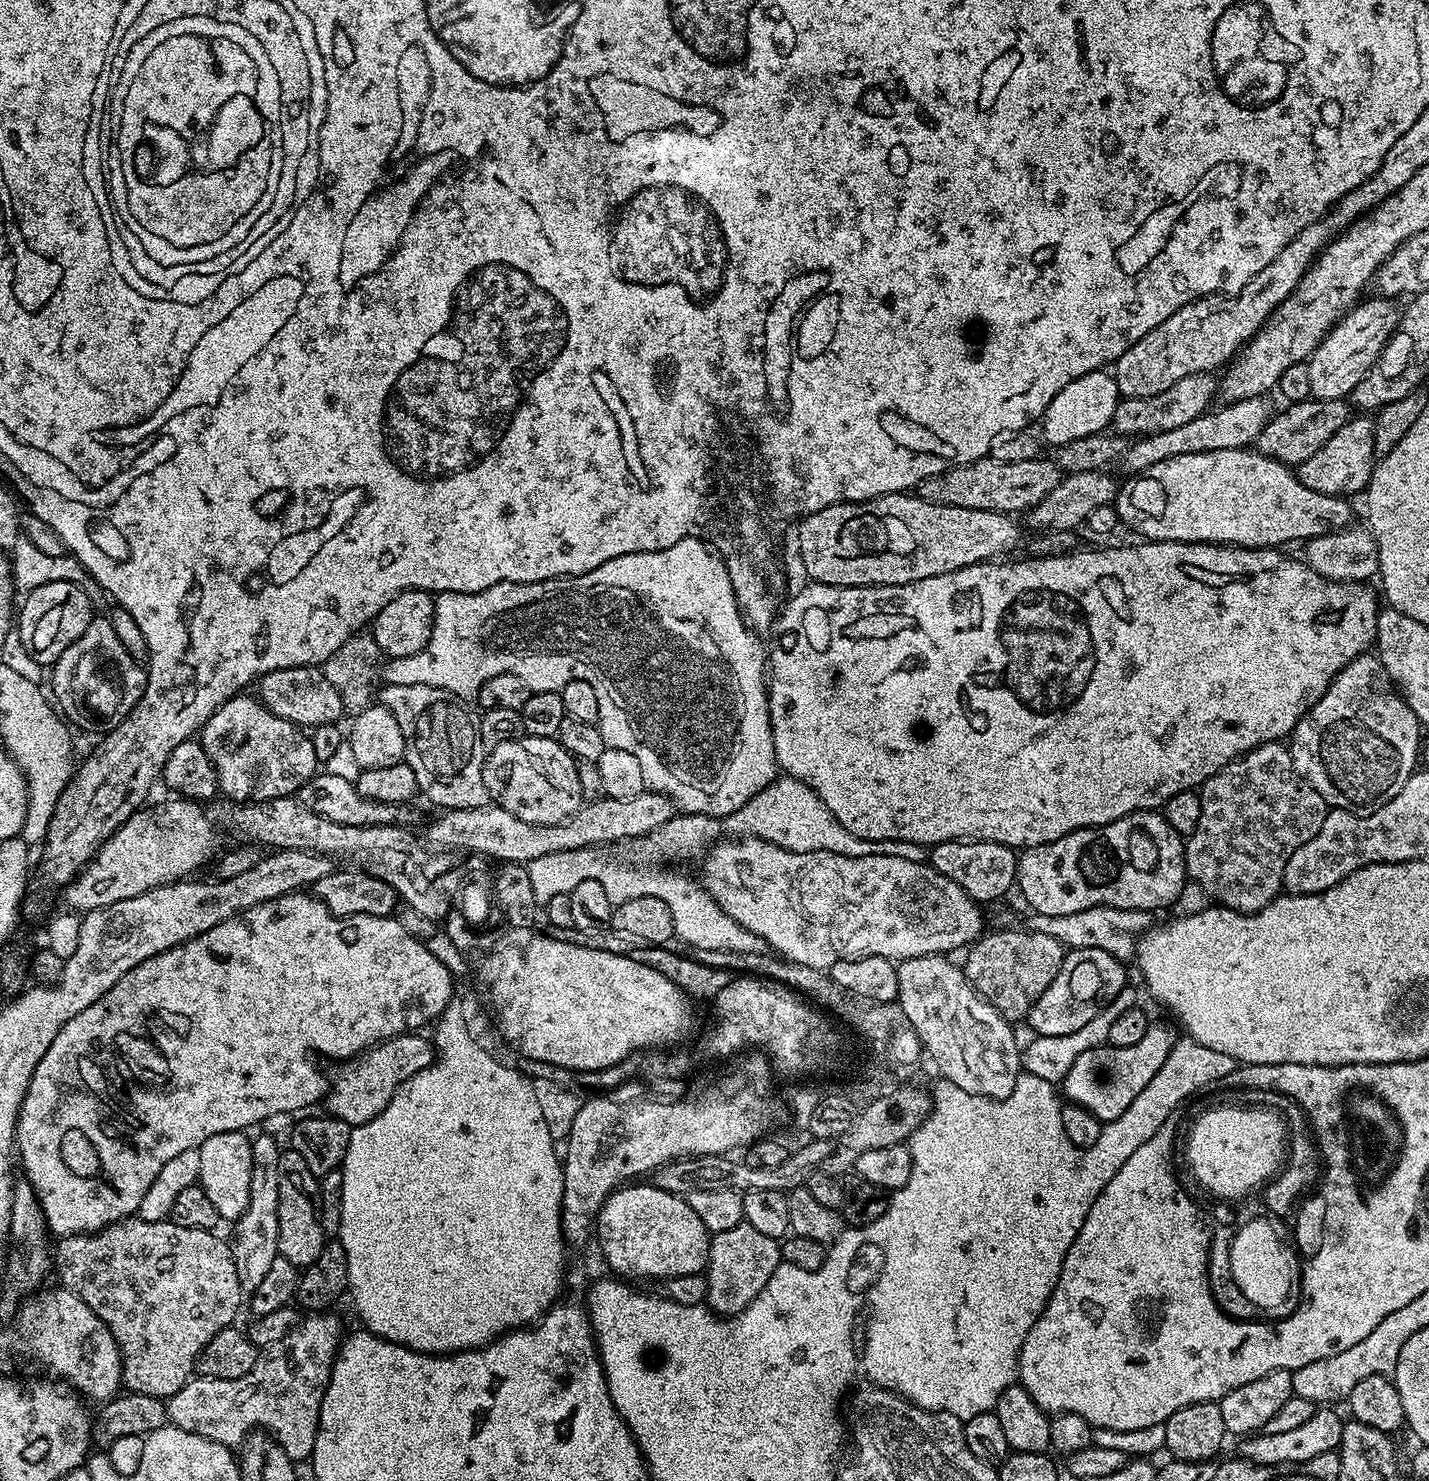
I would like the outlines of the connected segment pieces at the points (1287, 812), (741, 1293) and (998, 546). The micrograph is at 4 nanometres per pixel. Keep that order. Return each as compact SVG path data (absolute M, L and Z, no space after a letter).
M1283 743L1259 744L1249 752L1232 760L1221 772L1200 785L1202 818L1186 838L1184 871L1187 879L1202 886L1212 902L1235 912L1256 912L1281 895L1286 862L1298 846L1306 846L1330 811L1327 802L1296 773L1291 751Z
M743 1223L734 1230L722 1230L711 1237L708 1245L708 1282L707 1307L721 1318L735 1318L758 1298L762 1286L770 1280L770 1274L782 1263L780 1244L766 1234L758 1234L754 1226Z
M891 492L889 496L879 496L873 500L859 500L853 504L835 504L826 506L814 514L803 517L799 521L800 533L796 540L800 543L800 564L808 575L809 581L817 584L829 584L839 588L867 588L877 584L909 584L918 582L922 578L930 578L938 574L950 574L959 568L965 568L971 564L982 564L995 561L1003 552L1012 552L1020 544L1020 528L1015 524L1011 515L1002 512L987 512L986 510L966 510L962 506L946 506L935 504L929 500L923 500L918 494L905 494L903 492Z

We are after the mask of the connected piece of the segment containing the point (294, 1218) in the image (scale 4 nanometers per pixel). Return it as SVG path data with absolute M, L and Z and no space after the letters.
M281 1151L278 1158L278 1254L298 1269L312 1265L326 1243L320 1217L320 1181L310 1174L302 1154Z

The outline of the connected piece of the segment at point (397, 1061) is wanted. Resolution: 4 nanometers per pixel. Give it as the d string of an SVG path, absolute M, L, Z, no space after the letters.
M405 1034L392 1036L382 1044L375 1044L359 1056L341 1063L340 1073L332 1084L328 1096L326 1092L326 1104L328 1100L327 1115L337 1116L342 1122L353 1126L370 1122L390 1102L390 1098L414 1074L426 1070L434 1062L434 1045L427 1035Z

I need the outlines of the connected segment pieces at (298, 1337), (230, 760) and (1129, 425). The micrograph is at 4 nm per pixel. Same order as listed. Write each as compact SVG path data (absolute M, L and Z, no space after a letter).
M312 1314L307 1318L301 1319L289 1336L282 1338L278 1343L273 1344L271 1348L267 1349L266 1354L261 1355L257 1359L254 1370L250 1370L250 1374L246 1374L237 1380L209 1380L207 1378L193 1378L184 1385L182 1390L178 1390L178 1394L167 1397L167 1419L174 1427L180 1427L182 1430L193 1432L201 1435L202 1438L212 1439L214 1442L224 1444L228 1449L235 1449L237 1446L243 1445L244 1441L248 1439L249 1435L255 1433L257 1430L263 1430L265 1433L271 1434L276 1443L282 1446L282 1450L294 1462L307 1461L311 1457L314 1450L314 1438L318 1430L318 1422L320 1421L320 1411L322 1410L322 1398L326 1394L326 1386L330 1382L330 1374L332 1367L336 1361L336 1354L340 1351L342 1343L342 1331L340 1332L340 1320L333 1314Z
M241 694L227 700L206 723L198 739L203 744L214 770L218 774L219 791L225 792L232 802L273 800L279 796L299 793L300 787L317 775L318 761L314 754L311 735L305 734L289 720L278 718L255 695Z
M1211 371L1190 374L1186 378L1179 379L1174 386L1169 386L1161 393L1152 397L1130 397L1121 399L1116 405L1112 415L1111 427L1119 435L1127 438L1139 438L1156 435L1162 431L1175 430L1186 422L1209 411L1213 407L1213 400L1218 394L1218 380Z

